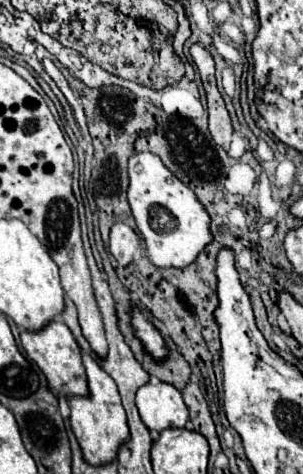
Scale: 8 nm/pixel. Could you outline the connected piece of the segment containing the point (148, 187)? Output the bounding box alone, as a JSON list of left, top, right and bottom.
[129,152,213,268]

